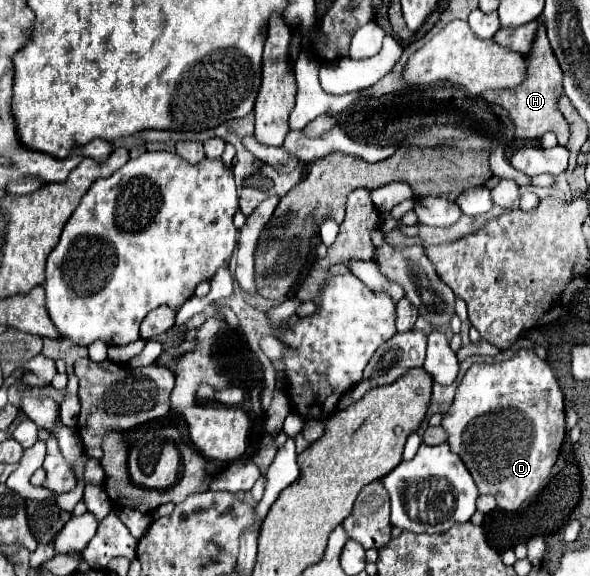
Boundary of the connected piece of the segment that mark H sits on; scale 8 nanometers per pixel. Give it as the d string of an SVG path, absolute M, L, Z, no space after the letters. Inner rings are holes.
M539 27L535 43L533 43L533 51L525 59L527 59L527 79L519 87L505 89L505 91L485 91L485 93L481 93L481 97L487 103L501 105L509 113L509 119L515 125L517 139L533 139L533 137L537 139L543 133L553 131L559 139L559 145L565 146L567 139L569 139L569 125L557 107L557 97L563 93L563 87L561 87L563 73L561 73L561 67L553 55L553 49L547 41L543 27Z

